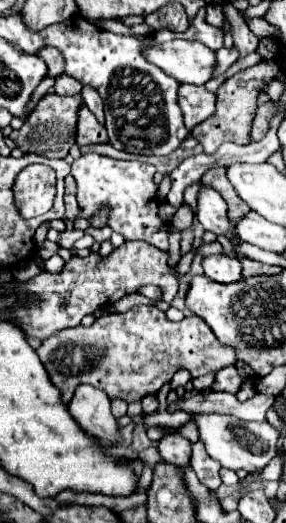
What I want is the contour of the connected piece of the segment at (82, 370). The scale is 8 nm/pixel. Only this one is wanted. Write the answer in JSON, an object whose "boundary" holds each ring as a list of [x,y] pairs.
{"boundary":[[[135,306],[125,314],[105,314],[89,328],[77,326],[61,330],[43,340],[37,354],[51,382],[59,386],[65,402],[71,402],[75,388],[81,384],[103,390],[111,400],[121,398],[125,402],[135,402],[147,394],[159,392],[163,384],[171,382],[179,368],[189,370],[191,378],[197,378],[225,366],[235,366],[237,362],[235,348],[221,344],[203,318],[193,314],[185,316],[181,322],[171,322],[157,306]]]}

